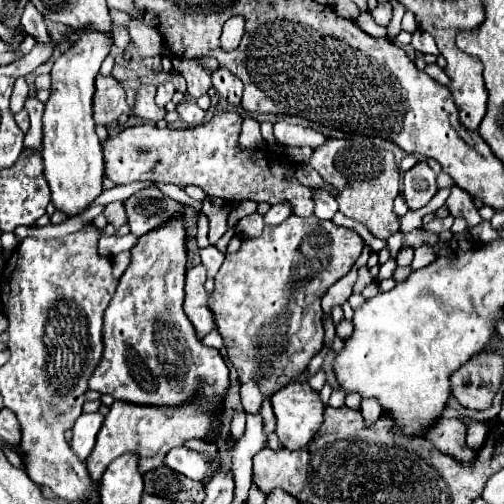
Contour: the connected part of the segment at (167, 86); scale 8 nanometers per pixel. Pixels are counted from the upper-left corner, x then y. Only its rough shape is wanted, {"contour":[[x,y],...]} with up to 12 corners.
{"contour":[[169,81],[157,87],[155,103],[159,107],[171,101],[175,87]]}

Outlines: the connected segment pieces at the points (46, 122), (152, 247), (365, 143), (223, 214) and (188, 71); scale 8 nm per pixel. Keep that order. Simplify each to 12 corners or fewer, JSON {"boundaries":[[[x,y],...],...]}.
{"boundaries":[[[83,37],[51,69],[43,163],[55,209],[103,191],[95,77],[113,41]],[[181,213],[139,237],[89,389],[181,405],[221,353],[183,313]],[[327,139],[309,165],[373,237],[401,231],[395,155],[381,139]],[[207,197],[201,209],[209,219],[209,241],[227,231],[229,205]],[[173,59],[187,81],[193,99],[205,95],[211,87],[211,73],[201,69],[199,61]]]}

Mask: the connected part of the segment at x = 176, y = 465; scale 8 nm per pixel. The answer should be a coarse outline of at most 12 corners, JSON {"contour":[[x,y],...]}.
{"contour":[[187,447],[165,457],[177,473],[203,483],[219,473],[209,457]]}

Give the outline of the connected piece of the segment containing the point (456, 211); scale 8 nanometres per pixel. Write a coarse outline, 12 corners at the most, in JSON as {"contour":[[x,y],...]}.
{"contour":[[451,185],[447,199],[453,217],[465,217],[469,227],[481,215],[465,189]]}

